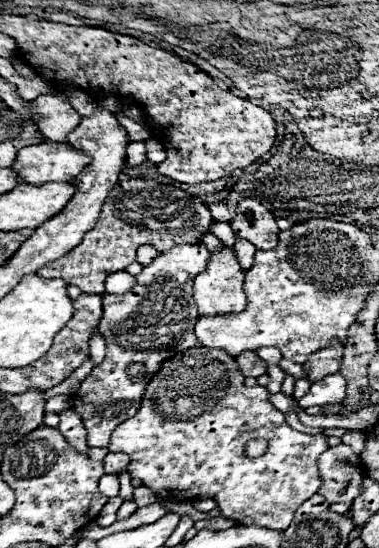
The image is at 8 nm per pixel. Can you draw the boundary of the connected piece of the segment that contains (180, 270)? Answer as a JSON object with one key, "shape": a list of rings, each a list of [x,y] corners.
{"shape":[[[205,242],[179,244],[159,254],[149,266],[145,266],[131,292],[123,296],[103,296],[99,332],[107,342],[107,354],[105,360],[95,366],[99,368],[99,376],[91,378],[89,374],[73,396],[73,410],[81,416],[87,428],[89,446],[107,446],[117,424],[139,410],[143,388],[147,386],[147,380],[151,380],[151,372],[155,372],[167,356],[199,346],[193,332],[199,314],[195,312],[195,302],[191,300],[191,280],[205,268],[207,256],[209,250]]]}

